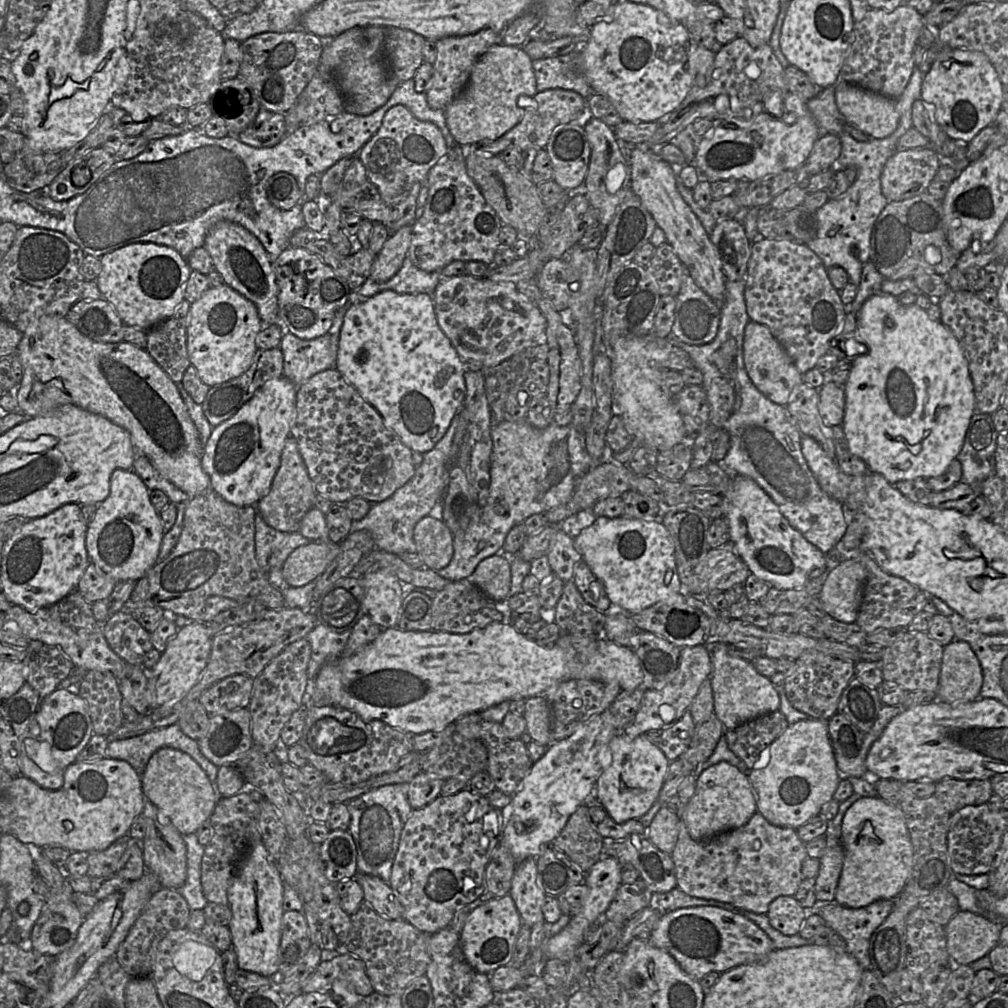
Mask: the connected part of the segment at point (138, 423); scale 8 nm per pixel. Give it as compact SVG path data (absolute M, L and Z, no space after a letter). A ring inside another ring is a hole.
M42 316L24 331L15 355L19 357L23 366L23 378L15 390L19 412L29 417L36 417L46 414L61 405L73 404L91 413L101 415L126 430L136 450L136 455L143 455L148 458L154 468L164 478L188 494L191 498L210 489L210 478L203 470L201 463L204 444L200 440L198 431L190 418L177 385L167 376L146 350L125 341L118 343L96 342L83 335L66 317Z

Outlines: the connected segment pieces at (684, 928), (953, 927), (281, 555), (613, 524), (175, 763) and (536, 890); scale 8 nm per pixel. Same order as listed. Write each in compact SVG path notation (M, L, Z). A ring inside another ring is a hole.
M694 906L662 913L648 941L667 951L697 981L712 971L722 974L736 966L756 963L775 950L769 936L753 921L714 906Z
M958 911L944 927L947 951L954 965L970 965L999 943L1004 924L969 911Z
M256 509L255 555L259 567L265 573L281 569L291 552L309 542L299 531L286 533L270 527Z
M599 517L579 533L574 539L574 546L603 584L610 601L627 613L638 613L681 590L674 543L666 527L655 520Z
M162 748L155 752L141 783L144 796L182 836L196 833L216 807L216 794L206 773L191 756L177 749Z
M529 857L516 866L509 892L524 924L545 922L542 906L546 897L538 884L536 858Z

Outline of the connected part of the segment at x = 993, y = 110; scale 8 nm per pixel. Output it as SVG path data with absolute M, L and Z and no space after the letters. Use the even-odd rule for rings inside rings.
M942 48L923 79L921 100L930 108L934 121L948 138L957 145L967 147L1001 110L1003 88L992 63L984 53L964 48Z

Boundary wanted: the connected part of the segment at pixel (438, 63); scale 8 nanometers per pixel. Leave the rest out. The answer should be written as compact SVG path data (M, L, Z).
M490 28L469 35L449 36L436 40L436 60L433 63L432 77L425 91L428 105L433 109L445 111L449 103L466 86L475 62L495 44L502 44L501 34Z

